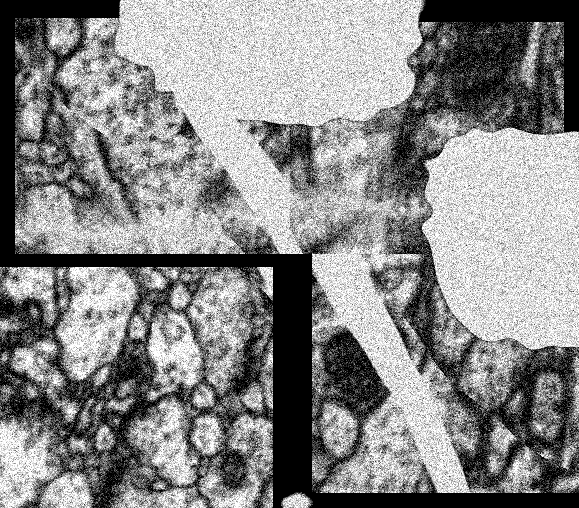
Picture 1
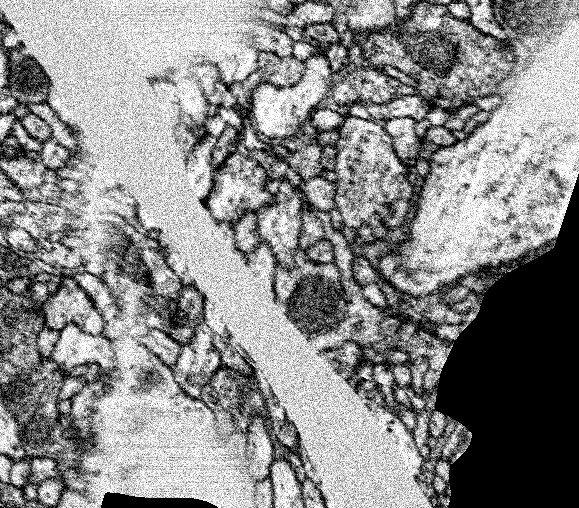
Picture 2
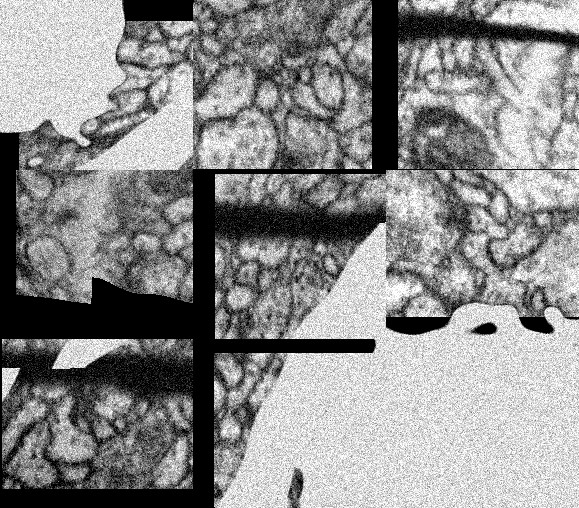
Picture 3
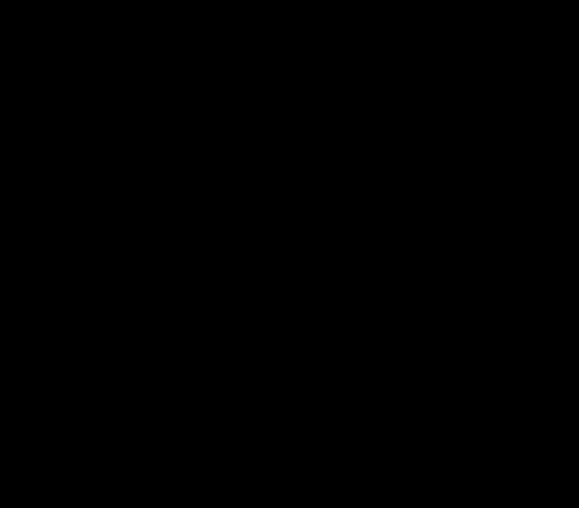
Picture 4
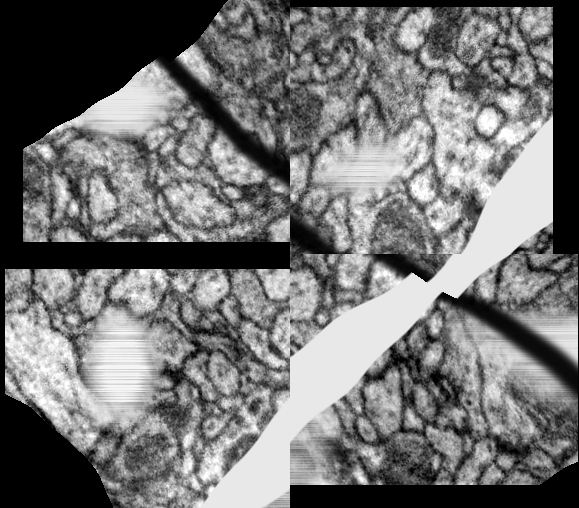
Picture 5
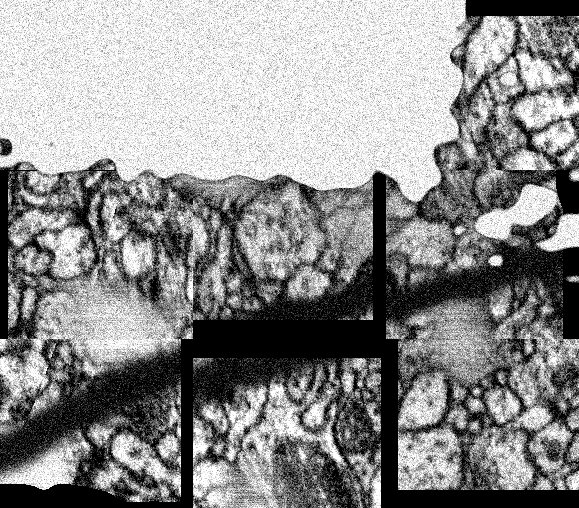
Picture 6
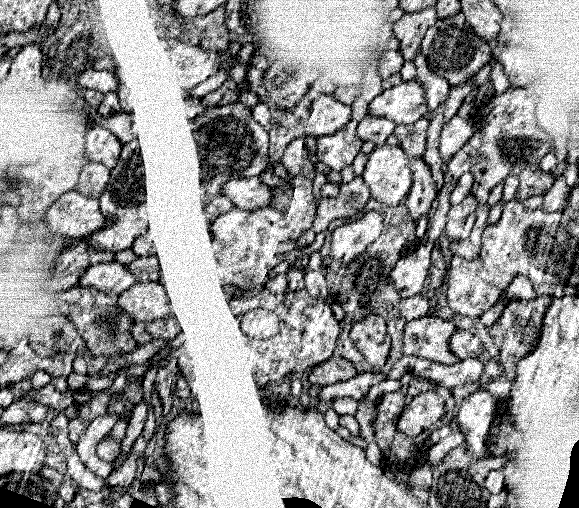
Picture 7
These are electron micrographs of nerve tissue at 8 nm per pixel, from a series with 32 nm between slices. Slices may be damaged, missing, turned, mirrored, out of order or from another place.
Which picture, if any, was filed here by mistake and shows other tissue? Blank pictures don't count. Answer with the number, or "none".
1

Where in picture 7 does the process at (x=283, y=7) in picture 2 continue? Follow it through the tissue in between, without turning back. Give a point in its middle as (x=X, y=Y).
(x=460, y=217)

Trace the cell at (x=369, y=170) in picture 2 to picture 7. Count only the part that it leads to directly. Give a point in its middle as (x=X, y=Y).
(x=308, y=331)

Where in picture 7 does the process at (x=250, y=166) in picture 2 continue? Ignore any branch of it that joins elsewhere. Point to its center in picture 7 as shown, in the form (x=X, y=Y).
(x=247, y=248)

